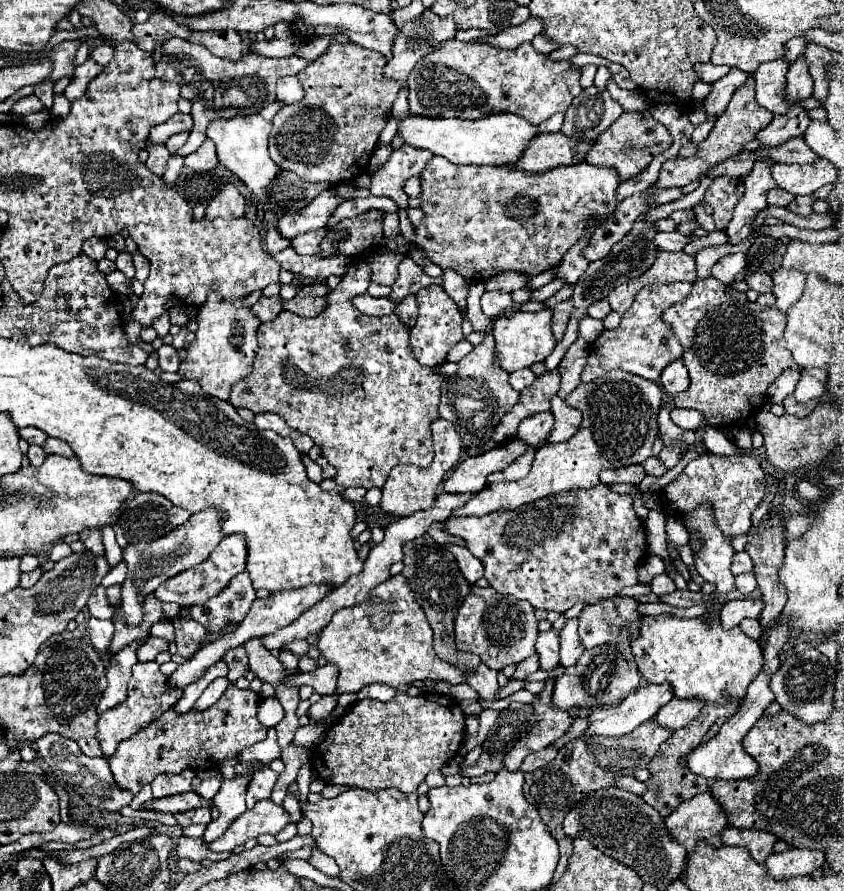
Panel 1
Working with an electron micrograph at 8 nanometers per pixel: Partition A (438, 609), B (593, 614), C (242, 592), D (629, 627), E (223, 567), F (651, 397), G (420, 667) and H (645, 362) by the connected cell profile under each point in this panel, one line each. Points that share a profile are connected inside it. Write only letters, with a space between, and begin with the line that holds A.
A
B D
C
E
F
G
H

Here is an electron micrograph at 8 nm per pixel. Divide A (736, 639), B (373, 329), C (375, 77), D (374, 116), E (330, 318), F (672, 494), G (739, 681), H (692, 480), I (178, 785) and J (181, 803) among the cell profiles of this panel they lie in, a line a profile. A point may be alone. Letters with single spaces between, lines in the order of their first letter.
A G
B E
C D
F H
I
J

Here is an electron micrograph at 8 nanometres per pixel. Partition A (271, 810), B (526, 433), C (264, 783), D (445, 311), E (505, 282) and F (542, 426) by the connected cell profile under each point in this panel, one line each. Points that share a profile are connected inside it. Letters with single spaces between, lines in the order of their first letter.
A
B F
C
D
E

